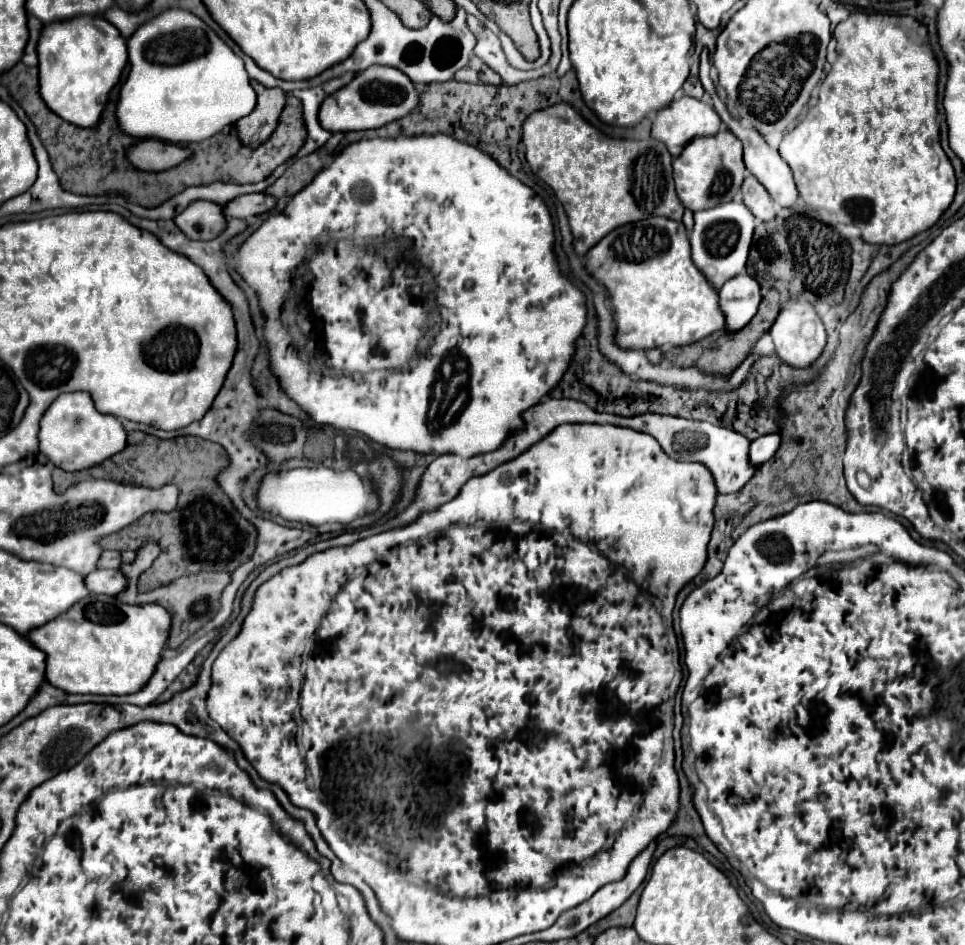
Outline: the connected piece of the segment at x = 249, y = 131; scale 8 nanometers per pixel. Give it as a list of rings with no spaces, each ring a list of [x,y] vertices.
[[[252,82],[252,88],[258,96],[256,108],[236,122],[236,130],[244,146],[258,148],[268,142],[268,138],[276,130],[278,118],[286,104],[286,94],[280,88],[264,88],[258,82]]]

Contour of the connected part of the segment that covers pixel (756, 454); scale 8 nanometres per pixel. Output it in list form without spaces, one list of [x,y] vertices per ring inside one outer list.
[[[774,432],[774,434],[766,434],[766,436],[760,436],[758,440],[754,440],[750,444],[750,458],[754,460],[754,464],[762,464],[766,460],[770,460],[780,448],[780,434]]]

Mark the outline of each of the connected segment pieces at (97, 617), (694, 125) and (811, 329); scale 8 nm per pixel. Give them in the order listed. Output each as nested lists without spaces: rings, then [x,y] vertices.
[[[92,594],[64,616],[58,616],[58,620],[46,624],[46,628],[30,632],[28,640],[46,652],[46,680],[52,686],[70,694],[130,694],[142,690],[150,682],[150,676],[154,676],[154,668],[168,642],[170,622],[170,612],[160,604],[130,606],[112,596]]]
[[[680,96],[662,108],[662,112],[656,112],[652,122],[652,138],[666,144],[672,156],[678,156],[690,140],[716,136],[720,124],[722,122],[712,106],[690,96]]]
[[[784,298],[784,306],[774,326],[770,328],[770,336],[774,338],[776,356],[792,368],[808,368],[812,366],[826,348],[826,330],[822,320],[818,318],[812,304],[798,302],[792,298]]]

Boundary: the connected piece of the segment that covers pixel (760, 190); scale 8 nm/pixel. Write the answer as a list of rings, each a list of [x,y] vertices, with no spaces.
[[[746,176],[742,182],[742,200],[744,204],[750,208],[750,212],[754,214],[754,218],[758,222],[768,222],[774,218],[774,202],[770,198],[770,194],[766,192],[766,188],[754,178],[754,176]]]

